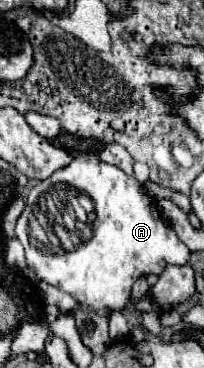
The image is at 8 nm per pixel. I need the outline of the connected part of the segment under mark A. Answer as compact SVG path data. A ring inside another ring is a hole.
M80 153L68 167L56 171L48 181L34 187L28 195L28 205L16 223L16 237L26 249L26 263L36 275L40 275L40 281L70 293L80 305L94 311L124 309L130 303L132 285L138 277L150 273L160 275L166 265L186 265L188 261L188 247L164 221L158 205L142 191L142 185L122 169L86 153ZM56 183L64 183L66 199L84 209L84 217L78 219L78 225L92 225L92 237L78 243L74 251L48 253L30 243L28 219L40 193Z

